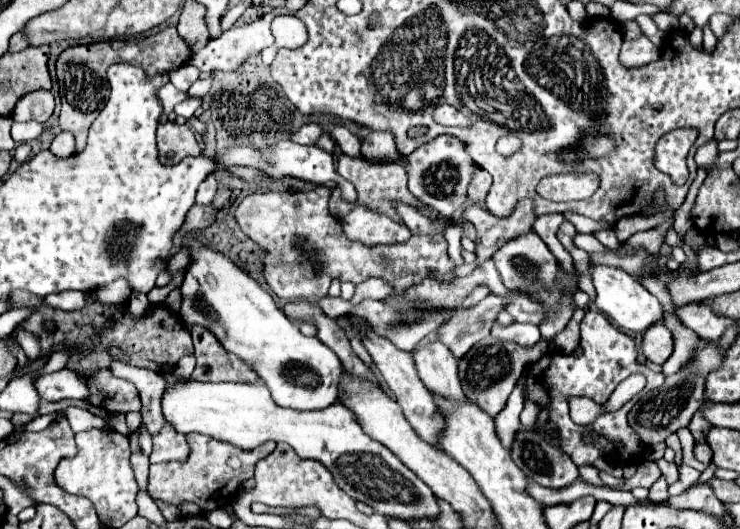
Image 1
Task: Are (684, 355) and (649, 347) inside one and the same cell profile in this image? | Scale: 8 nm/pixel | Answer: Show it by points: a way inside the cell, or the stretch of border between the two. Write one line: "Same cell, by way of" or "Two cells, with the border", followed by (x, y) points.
Two cells, with the border (663, 366), (674, 352), (674, 336), (667, 326), (667, 314)

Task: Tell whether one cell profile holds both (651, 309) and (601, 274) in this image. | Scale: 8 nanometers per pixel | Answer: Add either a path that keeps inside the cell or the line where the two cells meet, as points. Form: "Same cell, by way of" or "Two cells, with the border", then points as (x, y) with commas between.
Same cell, by way of (607, 290)

